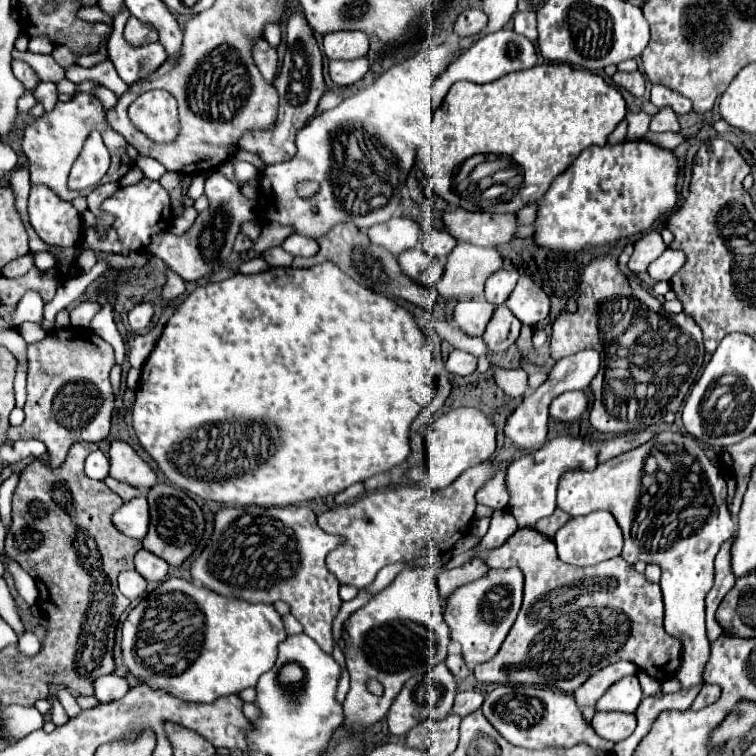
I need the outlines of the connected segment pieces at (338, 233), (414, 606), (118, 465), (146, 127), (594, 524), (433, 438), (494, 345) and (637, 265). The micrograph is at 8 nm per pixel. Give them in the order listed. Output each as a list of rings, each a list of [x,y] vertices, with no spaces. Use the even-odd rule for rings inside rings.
[[[338,223],[326,235],[318,237],[316,241],[320,245],[320,251],[314,257],[308,257],[308,259],[294,257],[292,267],[308,269],[308,267],[320,265],[324,261],[332,261],[346,275],[350,275],[354,281],[358,281],[360,285],[364,285],[364,287],[368,287],[376,293],[388,295],[392,299],[404,299],[404,301],[408,301],[412,305],[418,305],[418,307],[436,307],[438,305],[438,293],[434,293],[432,287],[424,287],[424,285],[418,285],[416,281],[408,279],[408,275],[402,273],[396,255],[392,255],[390,251],[386,251],[380,245],[370,243],[368,235],[364,231],[360,231],[354,223]]]
[[[430,567],[400,571],[392,585],[350,615],[344,623],[342,639],[346,643],[344,657],[350,673],[350,691],[344,699],[344,727],[352,733],[362,733],[384,719],[394,697],[410,677],[424,675],[448,657],[450,631],[442,619],[442,599],[434,571]],[[372,677],[384,685],[382,697],[368,693],[366,681]]]
[[[126,441],[110,443],[110,477],[138,489],[150,489],[156,483],[150,465]]]
[[[148,91],[128,109],[130,121],[156,143],[170,143],[178,133],[176,99],[166,91]]]
[[[594,511],[584,517],[570,519],[554,537],[554,543],[558,547],[558,557],[564,563],[576,565],[576,567],[588,567],[596,565],[600,561],[618,557],[622,551],[622,529],[618,527],[616,519],[608,511]]]
[[[458,407],[444,415],[440,415],[424,435],[428,453],[430,453],[430,465],[422,479],[422,485],[428,489],[444,489],[448,487],[458,475],[462,475],[466,469],[484,463],[496,449],[496,429],[492,421],[474,407]]]
[[[506,305],[498,307],[484,333],[484,341],[490,353],[502,355],[510,345],[514,345],[520,335],[520,327],[522,323],[512,315],[512,311]]]
[[[648,231],[648,233],[644,233],[644,235],[634,243],[634,253],[632,253],[630,261],[628,261],[628,269],[630,269],[632,273],[642,273],[642,271],[646,271],[648,265],[650,265],[656,257],[660,257],[660,255],[664,253],[664,249],[666,249],[666,245],[664,245],[664,241],[662,241],[662,237],[660,237],[658,231]]]

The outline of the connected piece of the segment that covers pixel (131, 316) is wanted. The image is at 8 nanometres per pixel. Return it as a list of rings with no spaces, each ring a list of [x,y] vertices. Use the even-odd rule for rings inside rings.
[[[146,301],[138,303],[138,305],[128,313],[128,321],[130,321],[132,331],[140,331],[140,329],[148,327],[150,321],[152,321],[152,317],[154,317],[154,305],[152,305],[152,303],[146,303]]]

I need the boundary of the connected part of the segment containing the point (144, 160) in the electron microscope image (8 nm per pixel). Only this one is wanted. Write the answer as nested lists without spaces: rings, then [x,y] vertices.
[[[138,155],[136,165],[142,169],[144,177],[148,177],[148,179],[160,179],[160,177],[164,175],[164,171],[166,171],[166,169],[164,169],[156,159],[152,159],[152,157],[140,157],[140,155]]]

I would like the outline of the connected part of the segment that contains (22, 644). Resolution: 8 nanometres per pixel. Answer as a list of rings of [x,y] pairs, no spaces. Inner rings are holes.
[[[22,633],[18,635],[18,649],[22,649],[24,655],[36,655],[40,651],[40,641],[34,633]]]

